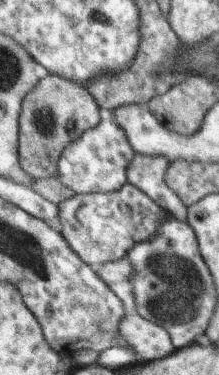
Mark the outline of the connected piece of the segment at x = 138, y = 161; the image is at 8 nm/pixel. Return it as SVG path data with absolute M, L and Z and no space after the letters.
M134 153L126 169L128 182L144 190L162 210L172 212L179 220L185 220L187 207L167 184L168 157Z

